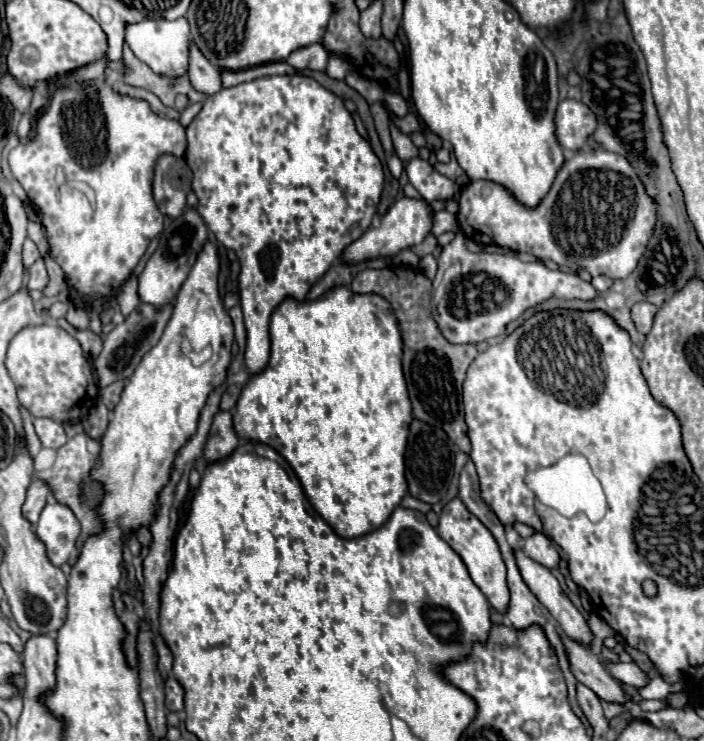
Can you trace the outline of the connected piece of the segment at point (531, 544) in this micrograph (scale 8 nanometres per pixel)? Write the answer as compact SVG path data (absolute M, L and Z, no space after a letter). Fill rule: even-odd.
M534 533L534 535L530 535L530 537L526 539L526 543L524 543L524 553L526 553L530 559L538 561L540 565L544 565L544 567L548 567L548 569L554 569L554 567L558 565L558 559L560 559L554 543L552 543L550 537L546 537L544 533Z

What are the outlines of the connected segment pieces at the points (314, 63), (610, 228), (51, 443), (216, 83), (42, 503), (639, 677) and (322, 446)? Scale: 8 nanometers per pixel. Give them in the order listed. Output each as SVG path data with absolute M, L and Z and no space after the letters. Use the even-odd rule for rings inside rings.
M320 43L296 49L288 59L288 65L292 65L294 69L310 69L312 71L326 71L328 65L328 53Z
M606 149L578 151L572 159L566 159L560 169L550 193L536 209L526 209L520 205L502 185L492 181L470 181L458 199L458 225L462 233L482 245L500 245L510 247L520 253L532 253L542 259L550 259L560 267L568 269L586 269L592 275L606 275L612 279L628 277L648 247L648 241L654 235L658 205L646 193L644 183L638 179L636 169L630 161L618 153Z
M34 419L34 427L36 427L36 433L42 441L42 447L48 447L48 449L60 449L68 437L64 433L64 427L56 421L48 421L48 419Z
M192 43L192 49L190 49L190 69L188 69L188 77L190 77L192 87L196 91L204 93L204 95L216 95L222 89L222 73L220 73L220 69L216 69L200 53L200 49L196 49L194 43Z
M34 479L30 489L28 489L28 497L24 503L24 517L28 517L28 521L32 521L32 525L36 525L42 509L46 507L46 503L52 497L52 489L46 481L42 479Z
M612 663L608 665L608 671L612 673L612 677L620 679L630 687L642 687L648 683L648 675L640 671L636 663Z
M346 287L328 293L308 303L286 299L274 311L270 319L270 361L262 373L248 379L232 419L240 439L264 443L288 461L312 507L336 535L356 539L384 525L408 493L404 451L412 407L402 375L402 337L390 305L378 295L356 295Z

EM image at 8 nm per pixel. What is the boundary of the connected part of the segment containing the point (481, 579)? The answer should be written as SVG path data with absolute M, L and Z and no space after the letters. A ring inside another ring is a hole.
M452 499L440 515L440 525L438 525L438 535L462 557L474 585L486 595L488 603L492 605L494 611L506 615L508 613L508 603L510 603L510 589L506 583L506 565L502 561L500 549L496 545L496 539L492 533L476 519L460 499Z

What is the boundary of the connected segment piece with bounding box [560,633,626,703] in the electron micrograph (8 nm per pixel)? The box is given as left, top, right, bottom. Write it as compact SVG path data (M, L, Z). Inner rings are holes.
M560 633L560 639L564 643L570 669L580 683L588 685L598 697L602 697L606 701L620 701L622 703L626 699L624 691L618 687L618 683L610 677L610 673L606 671L606 667L600 661L602 641L598 635L588 645L572 641L564 633Z

